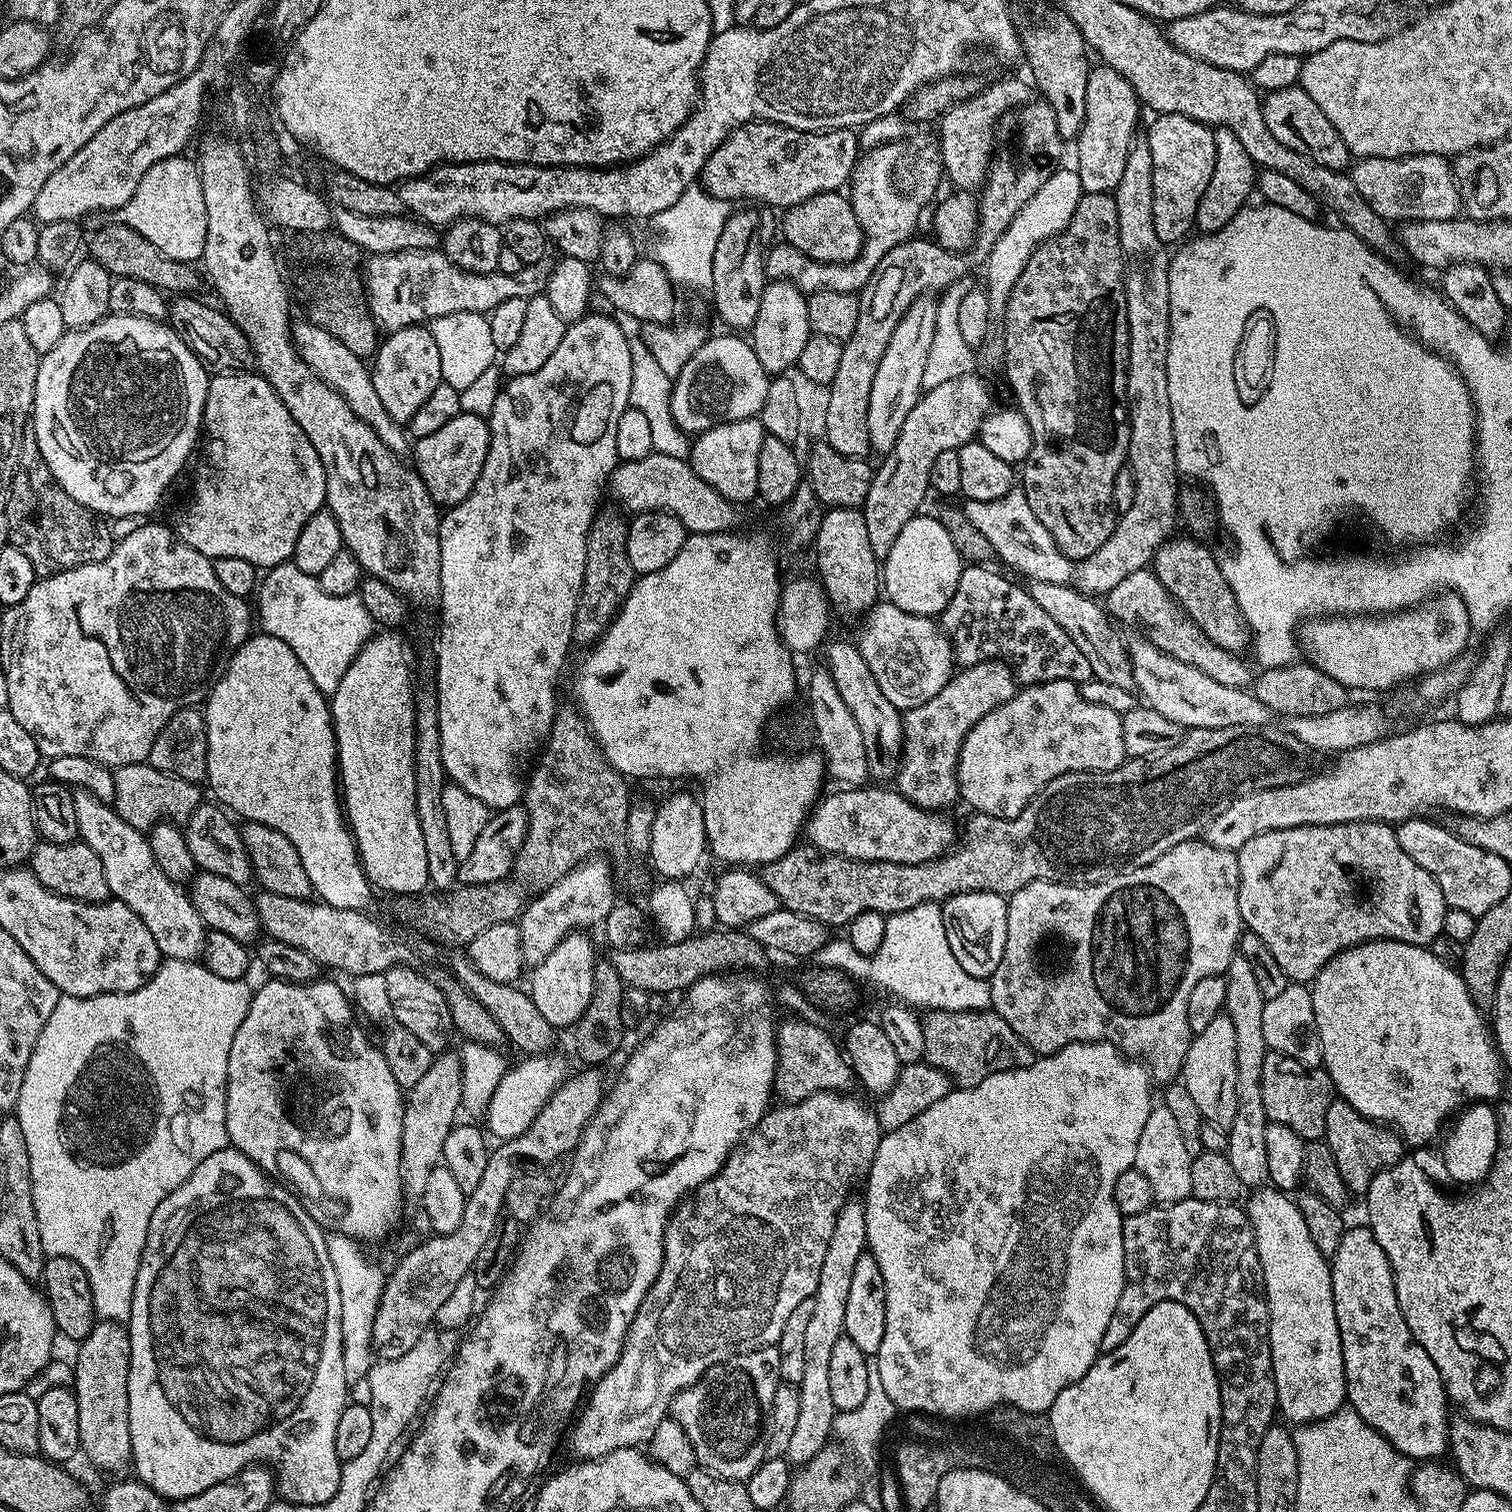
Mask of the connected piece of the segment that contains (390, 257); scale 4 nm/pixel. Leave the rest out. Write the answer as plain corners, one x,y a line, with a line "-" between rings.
427,248
426,250
402,250
401,252
391,252
390,254
382,254
381,256
369,255
368,260
368,300
366,296
366,307
372,314
372,319
376,321
377,325
385,333
397,332
403,328
409,328
411,324
423,325
425,322
431,322
442,318
446,314
458,314
459,312
482,312
490,314
498,306
502,306
502,302
507,302
509,298
522,298
523,300
529,300
532,296
541,295
548,287
548,276
553,270
553,265
549,263
547,259
542,259
537,264
526,264
522,270
518,270
518,274
502,274
500,271
487,272
486,274
480,274
478,272
467,272
462,270
456,265
453,260
446,255
443,250
437,250
436,248

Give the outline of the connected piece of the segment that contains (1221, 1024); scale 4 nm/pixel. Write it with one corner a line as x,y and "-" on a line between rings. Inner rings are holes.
1227,1014
1216,1016
1210,1022
1210,1026
1206,1026
1206,1030
1193,1035
1192,1045
1186,1054
1182,1081
1186,1089
1190,1090
1191,1097
1195,1099
1202,1120
1216,1128
1227,1130
1234,1121
1238,1107
1238,1067
1234,1024

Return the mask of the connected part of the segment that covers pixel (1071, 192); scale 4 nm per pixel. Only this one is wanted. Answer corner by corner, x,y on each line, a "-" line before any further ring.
1061,166
1054,174
1050,174
1050,178
1046,178
1046,182
1042,182
1042,186
1038,186
1030,202
1026,202
1026,206
1022,206
1022,210
1014,214
1014,218
1006,226
1003,234
998,237
992,249
986,254
986,260
988,260
986,291
993,313
1003,313
1008,305
1010,290
1014,282
1018,280
1018,274
1022,274
1030,254
1034,254
1037,246
1056,236
1066,227
1070,218
1074,216
1074,210
1078,210
1078,202
1083,198
1084,193
1084,187
1075,167

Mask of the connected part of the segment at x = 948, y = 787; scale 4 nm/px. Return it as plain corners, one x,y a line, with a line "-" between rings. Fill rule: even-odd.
983,660
977,664
970,664
961,667
959,671
953,675
950,682
946,682
946,686
942,686
942,690
938,690
938,694
934,694
934,698
930,698
930,702
926,702
922,706
914,706
907,709
903,713
904,718
904,752
900,756
900,769
896,772
894,777
895,787
901,792
907,800
914,802
919,808
931,808
933,810
948,810
952,803
957,803
960,800
960,787
956,781
956,767
958,766
958,754
962,742
966,738
966,734
977,724
982,717
990,712
990,710
997,708
1002,702
1006,702
1010,698
1014,698
1014,694
1018,691
1018,681
1013,673
1012,665
1003,660

